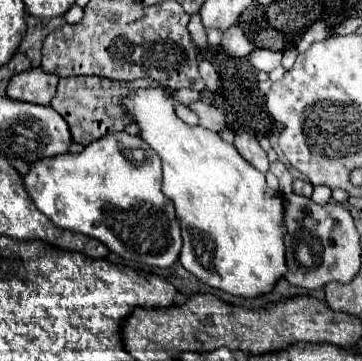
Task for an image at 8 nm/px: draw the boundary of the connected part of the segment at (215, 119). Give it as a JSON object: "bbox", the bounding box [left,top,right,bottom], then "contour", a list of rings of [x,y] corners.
{"bbox":[190,101,226,131],"contour":[[[196,101],[194,105],[190,105],[190,109],[194,113],[198,113],[202,127],[208,127],[208,129],[214,129],[214,131],[222,131],[226,127],[224,115],[214,107],[210,107],[210,105],[202,103],[202,101]]]}

